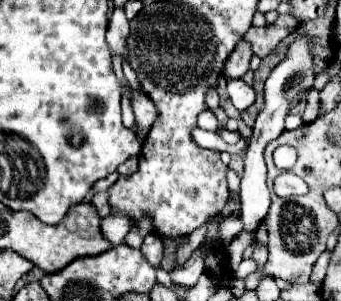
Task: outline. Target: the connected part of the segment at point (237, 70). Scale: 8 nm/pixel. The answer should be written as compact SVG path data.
M239 41L235 51L231 53L231 57L227 59L225 67L223 67L223 77L225 79L235 79L235 77L243 77L249 69L249 61L253 57L253 49L247 41Z

